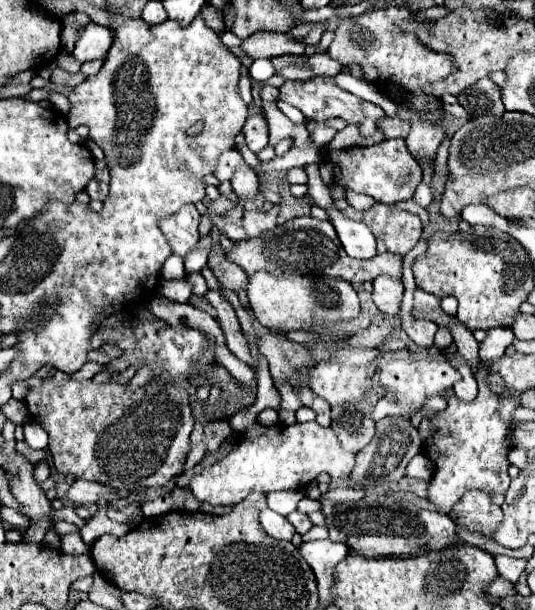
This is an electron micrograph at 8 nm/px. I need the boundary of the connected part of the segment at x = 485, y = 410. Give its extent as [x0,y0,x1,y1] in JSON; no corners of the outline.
[421,365,519,513]

